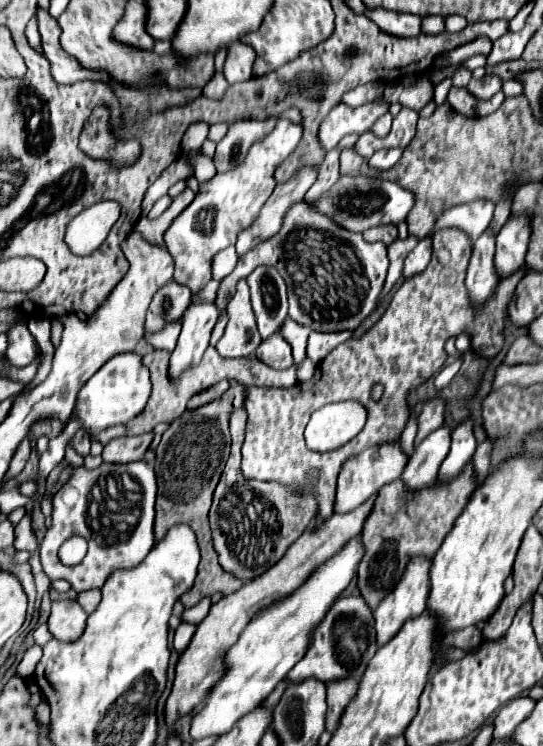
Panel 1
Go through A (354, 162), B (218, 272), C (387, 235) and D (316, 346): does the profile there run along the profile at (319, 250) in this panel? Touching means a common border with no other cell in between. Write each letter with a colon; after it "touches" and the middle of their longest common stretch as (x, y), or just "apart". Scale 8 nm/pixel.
A: touches (340, 163)
B: touches (232, 270)
C: touches (373, 241)
D: touches (332, 331)

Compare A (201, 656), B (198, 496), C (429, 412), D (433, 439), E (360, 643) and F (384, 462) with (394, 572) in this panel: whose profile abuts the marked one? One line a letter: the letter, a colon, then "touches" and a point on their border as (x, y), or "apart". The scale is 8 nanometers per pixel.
A: touches (367, 513)
B: apart
C: apart
D: touches (411, 489)
E: touches (366, 603)
F: touches (386, 484)

